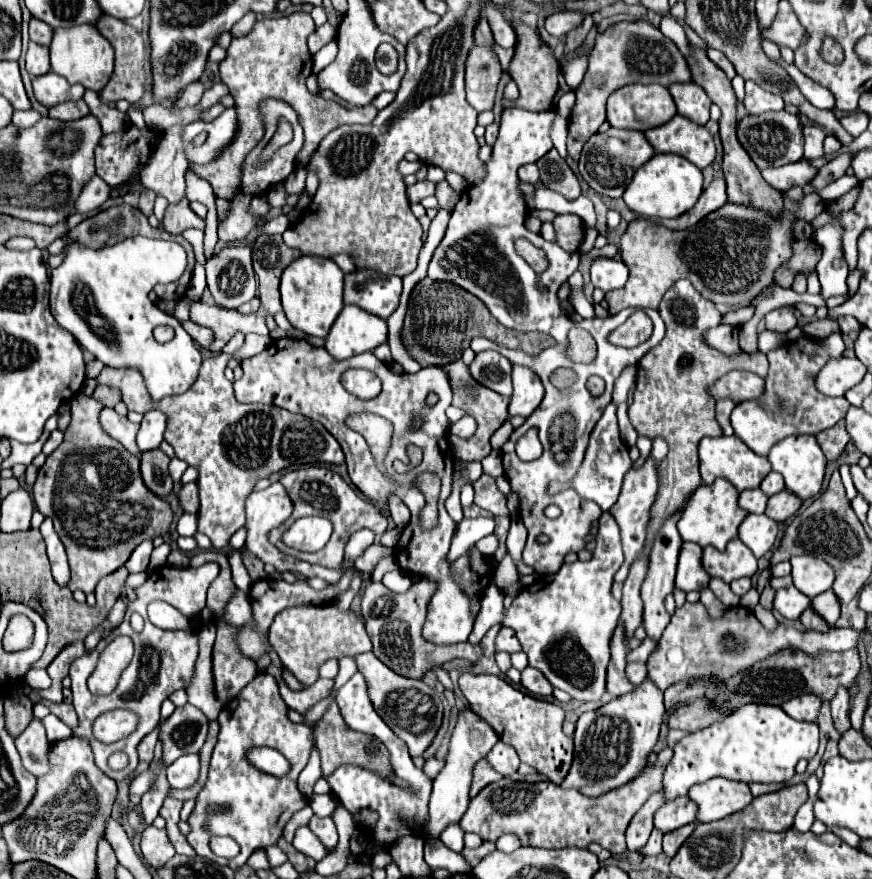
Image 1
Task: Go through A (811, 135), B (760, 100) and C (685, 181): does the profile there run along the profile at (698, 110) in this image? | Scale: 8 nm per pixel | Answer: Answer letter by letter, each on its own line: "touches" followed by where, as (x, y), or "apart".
A: apart
B: apart
C: apart

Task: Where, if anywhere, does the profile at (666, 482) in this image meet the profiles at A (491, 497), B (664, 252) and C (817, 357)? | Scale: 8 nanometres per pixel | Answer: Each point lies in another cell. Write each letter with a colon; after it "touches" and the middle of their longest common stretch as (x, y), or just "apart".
A: apart
B: touches (693, 286)
C: touches (768, 366)

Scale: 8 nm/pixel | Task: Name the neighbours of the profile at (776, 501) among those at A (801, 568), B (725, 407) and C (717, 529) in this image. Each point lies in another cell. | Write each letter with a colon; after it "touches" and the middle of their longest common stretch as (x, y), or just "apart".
A: apart
B: apart
C: apart

